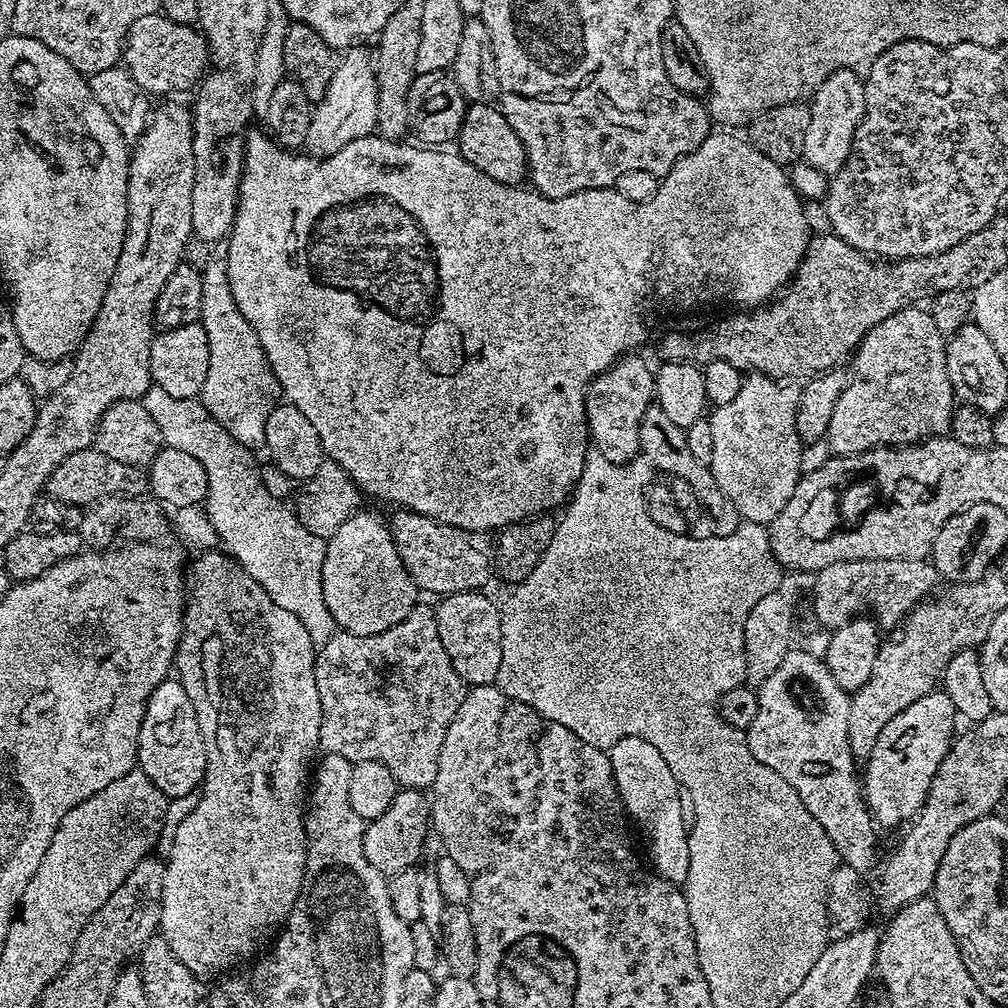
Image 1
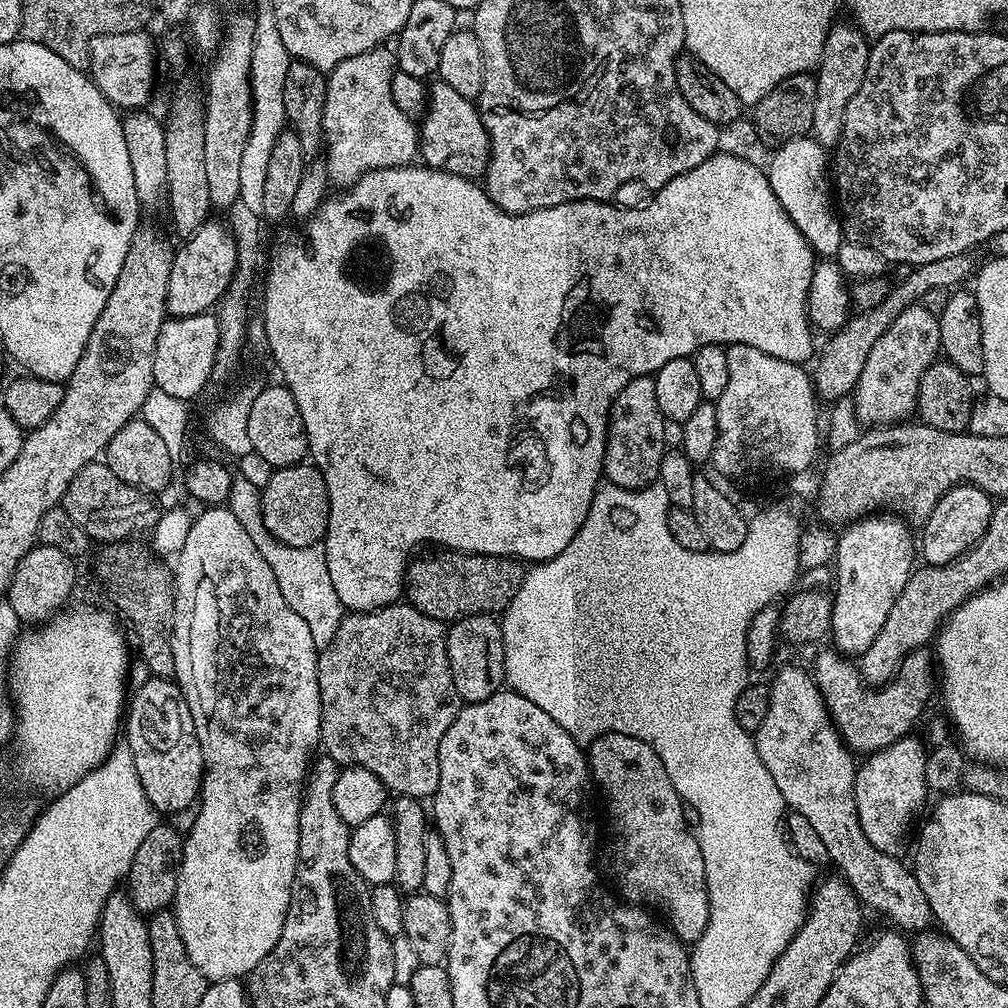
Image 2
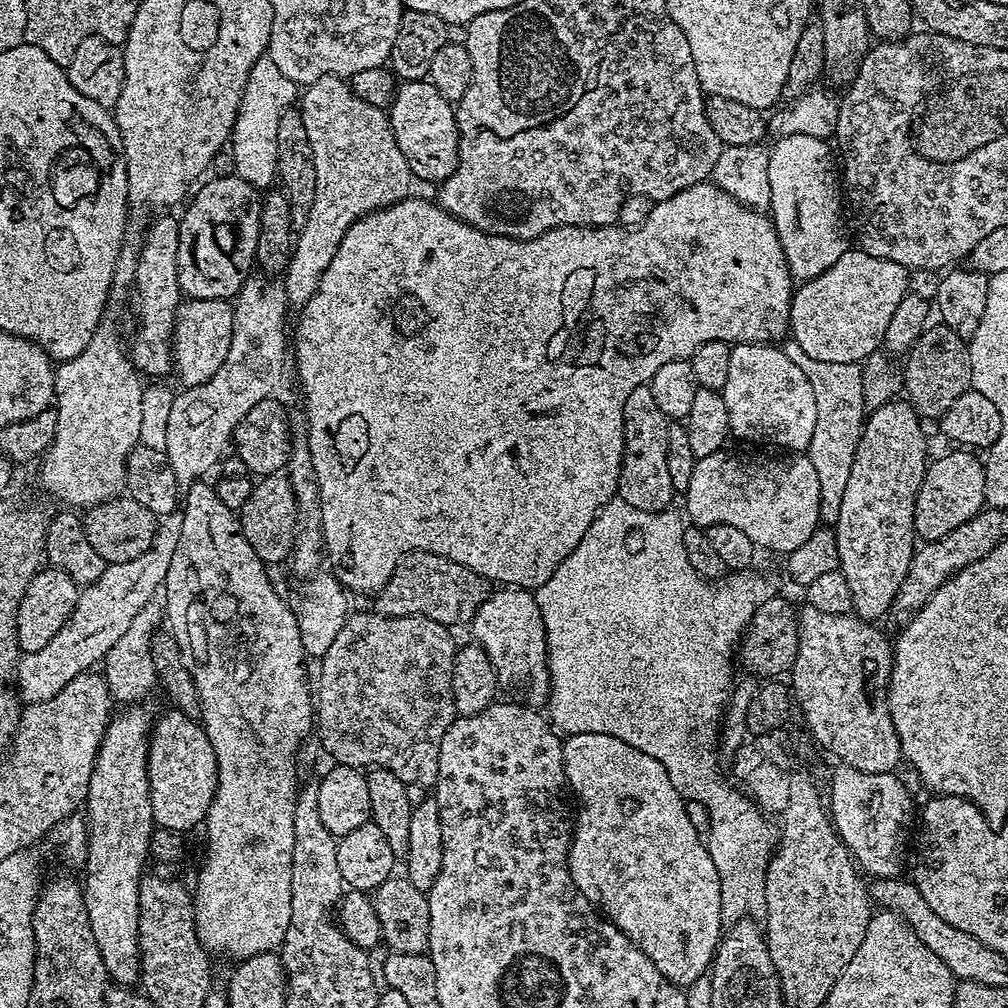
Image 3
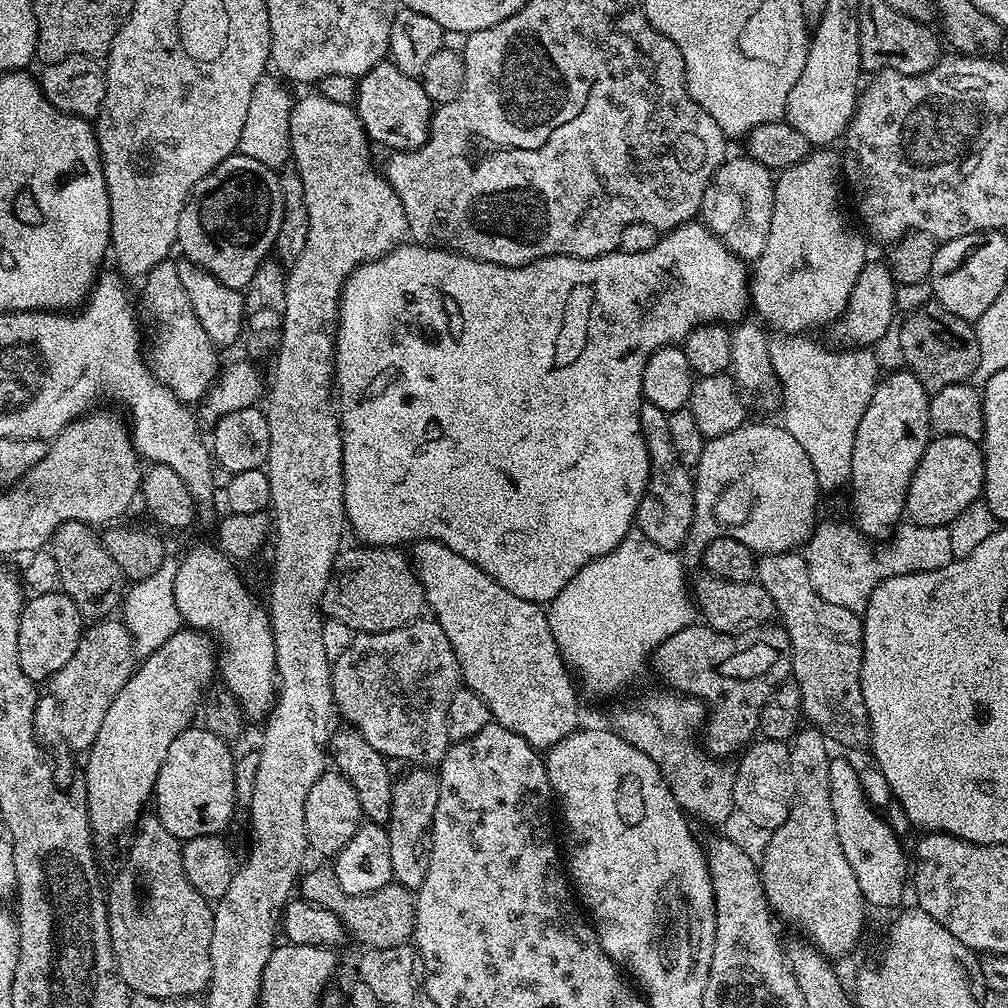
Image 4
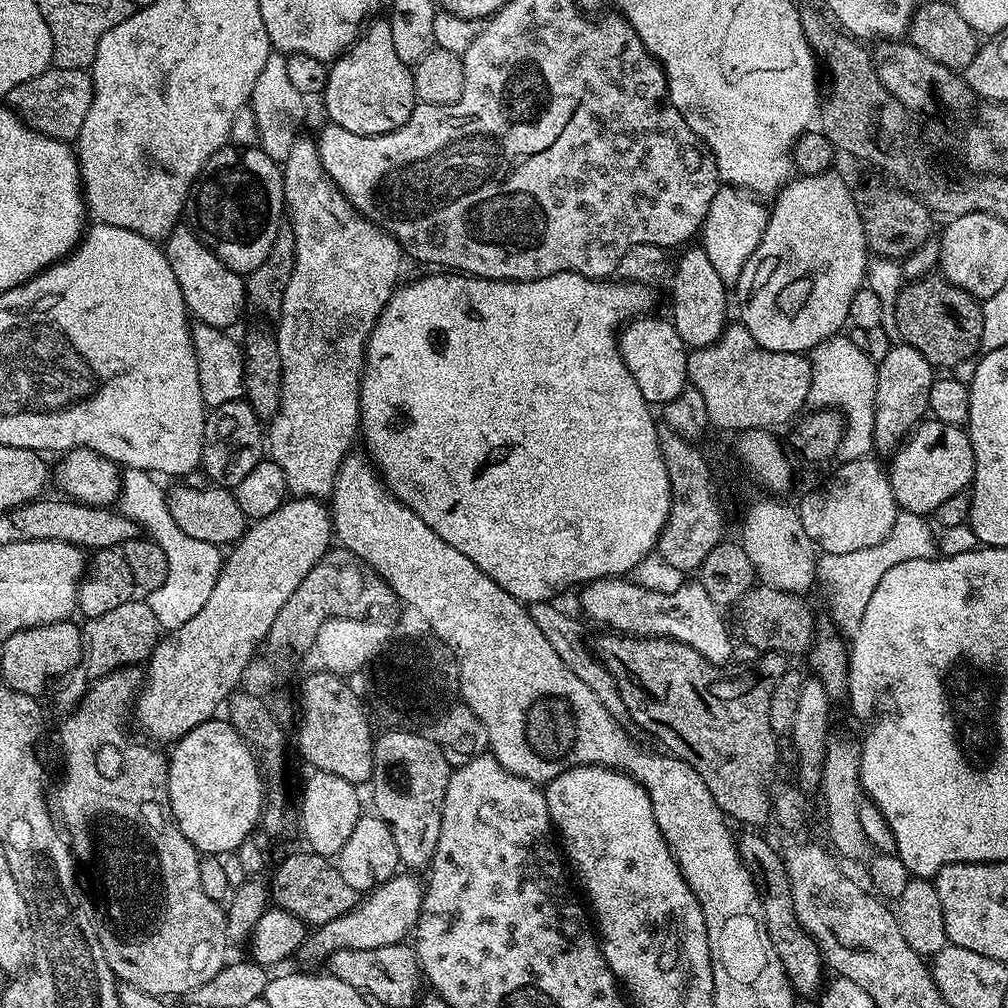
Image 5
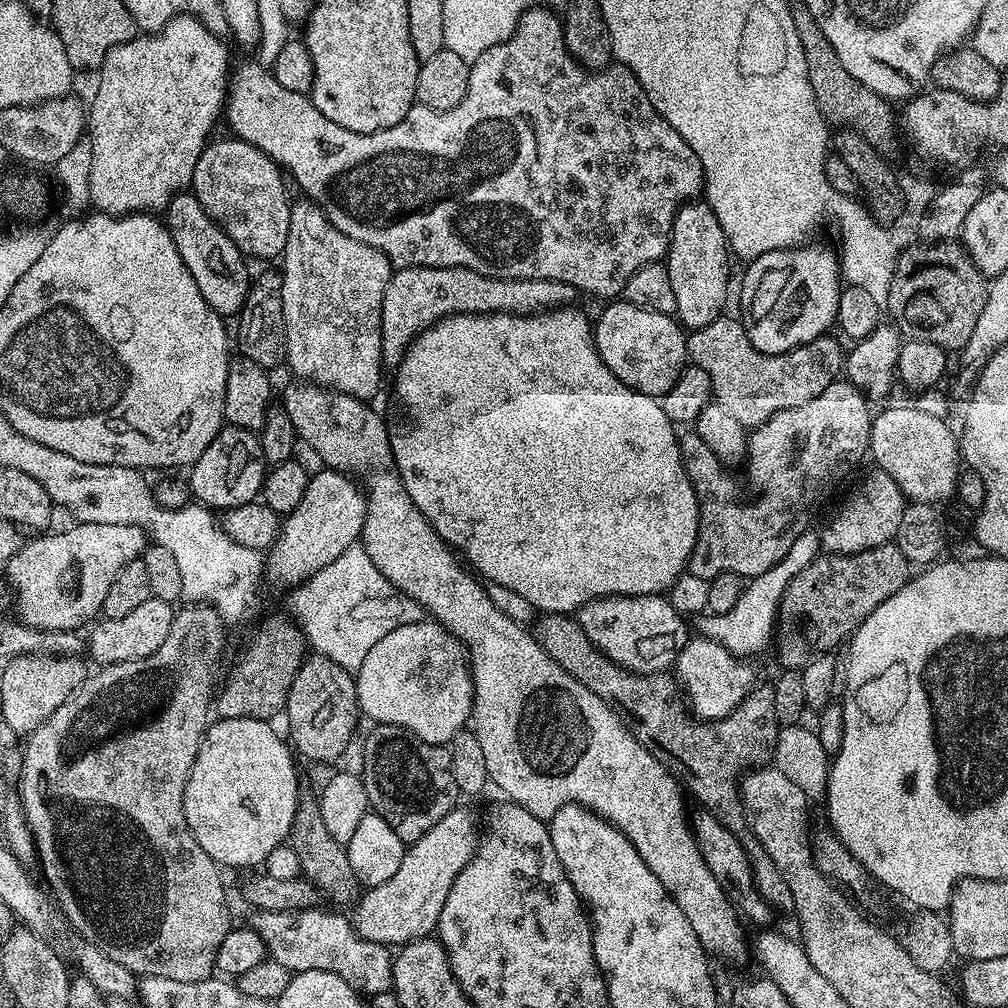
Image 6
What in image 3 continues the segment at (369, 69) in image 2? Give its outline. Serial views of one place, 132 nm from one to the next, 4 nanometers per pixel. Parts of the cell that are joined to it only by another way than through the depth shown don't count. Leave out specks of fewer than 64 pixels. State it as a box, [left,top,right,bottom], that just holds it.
[282,76,418,306]

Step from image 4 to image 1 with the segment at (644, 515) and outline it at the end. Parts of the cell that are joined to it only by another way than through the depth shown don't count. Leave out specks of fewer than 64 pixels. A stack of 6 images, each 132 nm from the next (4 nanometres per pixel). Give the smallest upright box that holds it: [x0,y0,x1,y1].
[584,354,656,464]

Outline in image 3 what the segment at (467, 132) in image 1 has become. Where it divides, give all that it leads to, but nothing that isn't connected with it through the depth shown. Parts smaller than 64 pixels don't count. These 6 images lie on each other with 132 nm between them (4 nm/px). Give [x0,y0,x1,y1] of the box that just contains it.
[386,80,460,182]

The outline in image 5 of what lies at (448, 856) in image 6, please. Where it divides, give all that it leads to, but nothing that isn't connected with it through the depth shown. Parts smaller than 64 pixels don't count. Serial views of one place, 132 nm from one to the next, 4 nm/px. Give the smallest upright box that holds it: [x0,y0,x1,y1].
[299,874,424,965]

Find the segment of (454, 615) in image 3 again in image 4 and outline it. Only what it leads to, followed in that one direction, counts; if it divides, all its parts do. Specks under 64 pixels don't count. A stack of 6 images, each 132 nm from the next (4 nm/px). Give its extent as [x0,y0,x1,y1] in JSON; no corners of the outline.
[320,546,428,634]

